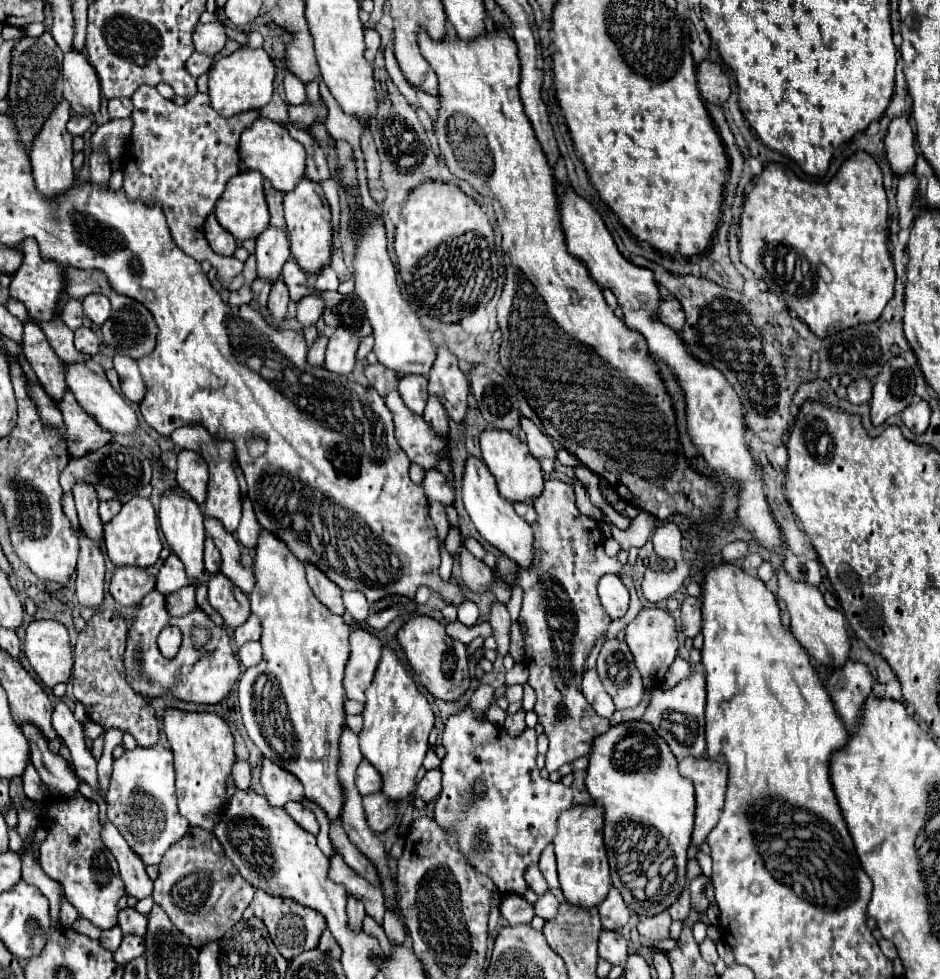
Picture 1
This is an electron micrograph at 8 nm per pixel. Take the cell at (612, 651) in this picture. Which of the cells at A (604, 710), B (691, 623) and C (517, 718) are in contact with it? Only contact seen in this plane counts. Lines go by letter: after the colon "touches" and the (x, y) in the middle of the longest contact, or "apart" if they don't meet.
A: touches (604, 688)
B: apart
C: apart

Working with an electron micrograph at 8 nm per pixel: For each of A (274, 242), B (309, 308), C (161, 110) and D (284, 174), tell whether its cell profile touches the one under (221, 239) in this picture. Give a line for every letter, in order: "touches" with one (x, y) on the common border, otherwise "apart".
A: apart
B: apart
C: touches (208, 241)
D: apart

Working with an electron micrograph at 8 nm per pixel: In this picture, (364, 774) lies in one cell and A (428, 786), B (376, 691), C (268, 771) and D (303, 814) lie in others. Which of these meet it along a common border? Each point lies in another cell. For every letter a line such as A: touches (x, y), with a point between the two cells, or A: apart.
A: apart
B: touches (376, 770)
C: apart
D: apart

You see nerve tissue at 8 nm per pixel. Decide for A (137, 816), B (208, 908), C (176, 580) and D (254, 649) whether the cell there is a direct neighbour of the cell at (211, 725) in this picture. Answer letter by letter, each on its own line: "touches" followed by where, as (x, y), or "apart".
A: touches (175, 788)
B: touches (201, 827)
C: apart
D: apart

